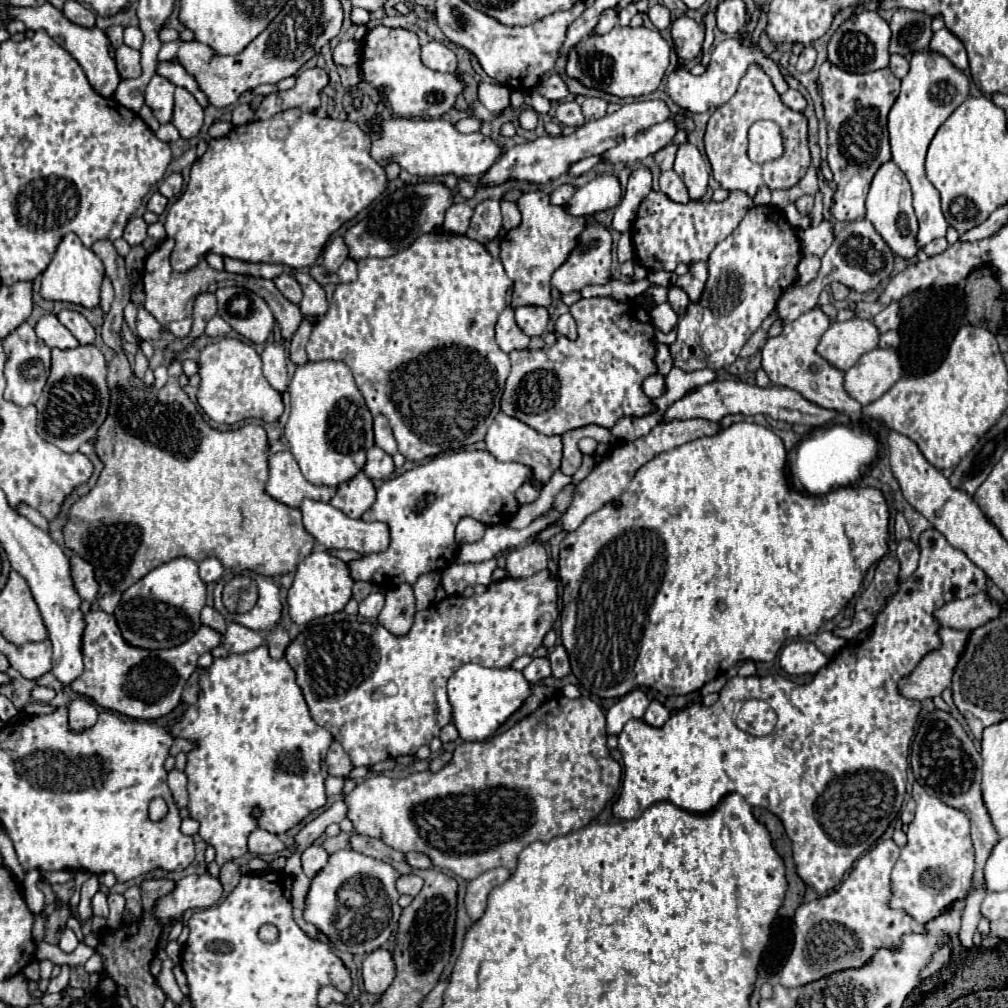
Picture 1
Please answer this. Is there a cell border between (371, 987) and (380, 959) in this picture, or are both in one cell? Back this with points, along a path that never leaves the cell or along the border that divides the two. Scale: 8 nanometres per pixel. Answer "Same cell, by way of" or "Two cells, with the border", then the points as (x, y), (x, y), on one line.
Same cell, by way of (387, 971)

